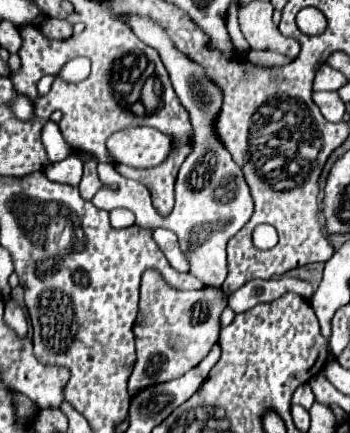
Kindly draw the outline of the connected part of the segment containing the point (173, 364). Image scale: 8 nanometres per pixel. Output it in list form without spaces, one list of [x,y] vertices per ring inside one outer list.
[[[147,271],[141,279],[139,315],[133,327],[137,361],[129,377],[129,393],[143,387],[181,377],[193,369],[219,337],[219,315],[227,307],[227,295],[221,287],[203,287],[177,291],[169,287],[157,271]]]

